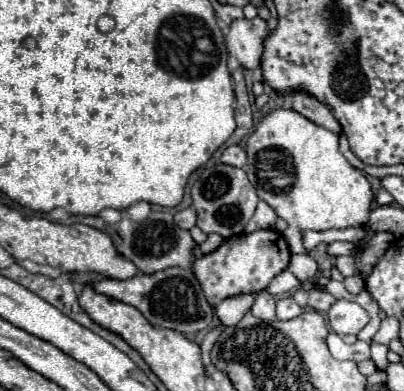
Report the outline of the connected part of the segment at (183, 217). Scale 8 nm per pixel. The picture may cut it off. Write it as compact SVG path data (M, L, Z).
M190 206L190 208L184 208L184 210L176 212L174 218L176 218L176 224L178 224L180 228L190 230L190 228L196 224L196 210L194 210L192 206Z

